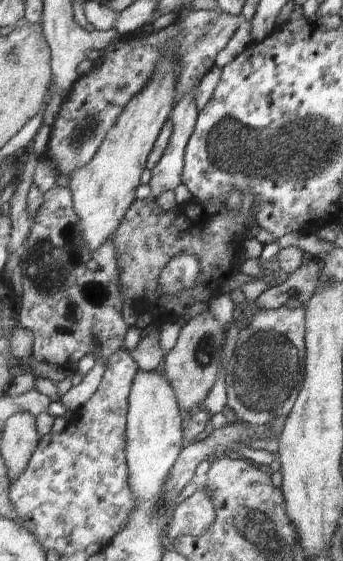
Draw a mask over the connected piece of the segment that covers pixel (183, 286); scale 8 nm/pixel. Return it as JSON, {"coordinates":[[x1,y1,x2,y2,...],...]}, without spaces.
{"coordinates":[[180,252,159,273,159,290,167,298,182,290,192,289,200,272,199,259,189,253]]}

